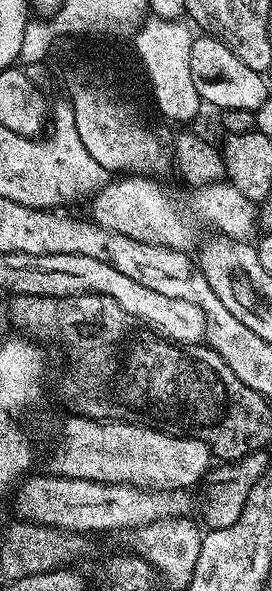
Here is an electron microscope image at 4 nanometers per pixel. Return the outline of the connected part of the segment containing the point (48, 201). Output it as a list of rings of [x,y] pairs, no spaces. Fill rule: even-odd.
[[[64,107],[56,115],[54,112],[53,121],[58,125],[57,135],[51,141],[36,139],[33,137],[23,137],[19,140],[19,199],[17,203],[33,209],[58,210],[61,205],[71,205],[74,201],[79,201],[82,197],[94,198],[112,180],[113,174],[101,167],[92,155],[82,145],[75,129],[75,114],[70,108]]]

